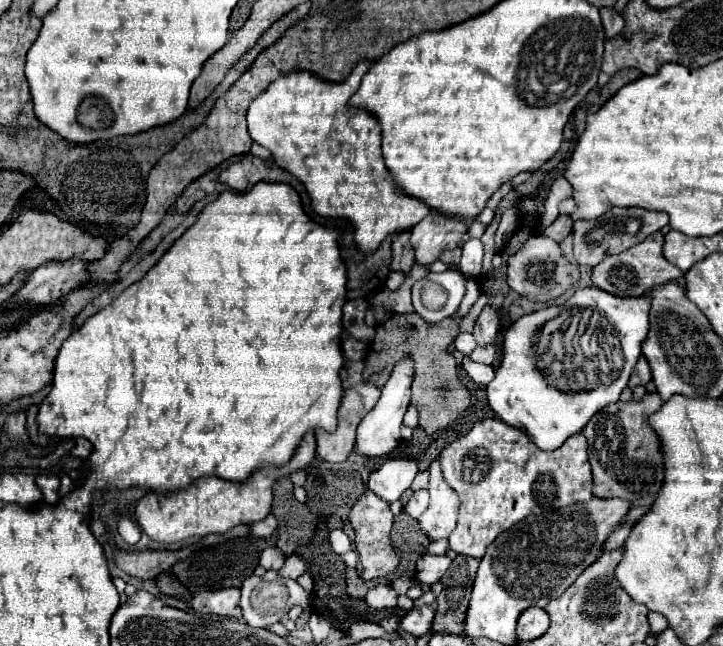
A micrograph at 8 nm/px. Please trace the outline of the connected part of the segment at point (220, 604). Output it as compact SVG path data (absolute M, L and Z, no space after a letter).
M220 589L220 591L200 591L192 597L190 605L198 613L210 613L210 615L222 615L222 617L234 617L240 619L240 589Z

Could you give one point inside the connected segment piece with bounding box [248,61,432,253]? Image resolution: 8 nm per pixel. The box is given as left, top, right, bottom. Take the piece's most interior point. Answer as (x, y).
(334, 151)

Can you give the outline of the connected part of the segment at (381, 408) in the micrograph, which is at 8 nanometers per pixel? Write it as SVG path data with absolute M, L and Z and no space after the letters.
M410 357L402 359L396 363L396 367L392 369L390 379L386 381L386 385L382 387L382 395L378 399L378 403L372 407L372 411L362 419L360 427L358 427L358 435L356 435L356 453L364 455L364 457L380 457L390 453L400 437L400 425L402 425L402 417L410 405L410 387L414 381L414 361Z

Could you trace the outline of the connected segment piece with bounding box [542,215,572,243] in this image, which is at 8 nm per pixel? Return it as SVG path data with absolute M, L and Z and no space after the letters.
M560 215L542 235L546 235L546 237L554 239L556 243L560 243L570 233L572 233L572 219L568 215Z

